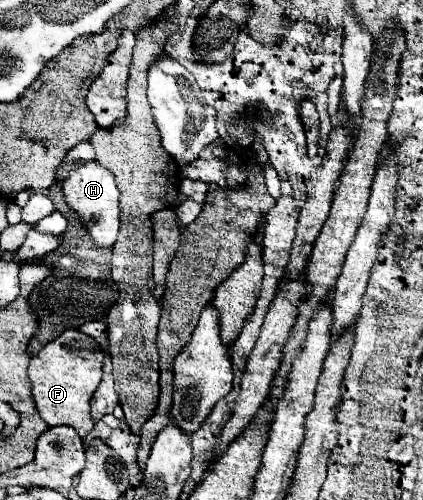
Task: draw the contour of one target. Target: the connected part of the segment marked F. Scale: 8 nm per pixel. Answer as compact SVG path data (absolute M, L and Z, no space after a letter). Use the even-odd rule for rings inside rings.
M64 330L58 338L48 342L36 356L30 358L28 378L36 408L48 426L72 426L80 438L92 430L94 422L90 416L90 400L102 378L102 348L100 344L78 332Z

